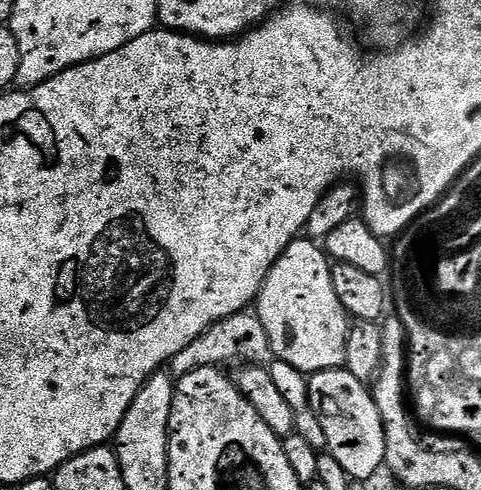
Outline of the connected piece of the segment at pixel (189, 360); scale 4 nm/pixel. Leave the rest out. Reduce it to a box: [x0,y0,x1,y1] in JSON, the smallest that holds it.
[169,310,274,379]

